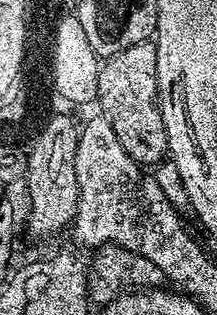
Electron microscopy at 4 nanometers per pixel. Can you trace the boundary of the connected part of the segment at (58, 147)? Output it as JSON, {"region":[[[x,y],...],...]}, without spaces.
{"region":[[[59,114],[52,123],[42,123],[39,130],[41,133],[33,140],[36,151],[33,151],[30,164],[33,212],[30,214],[27,229],[33,236],[53,236],[60,228],[68,229],[77,216],[79,182],[75,178],[75,150],[79,124],[66,114]]]}

